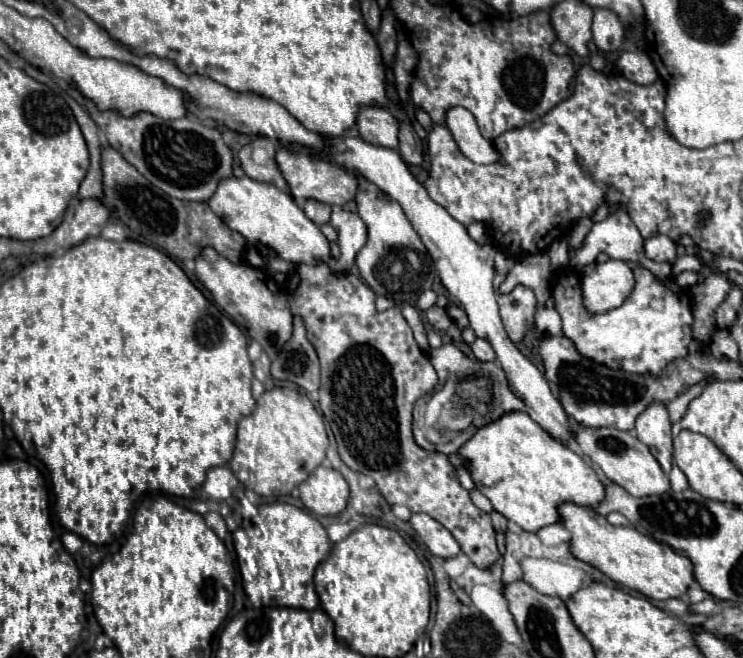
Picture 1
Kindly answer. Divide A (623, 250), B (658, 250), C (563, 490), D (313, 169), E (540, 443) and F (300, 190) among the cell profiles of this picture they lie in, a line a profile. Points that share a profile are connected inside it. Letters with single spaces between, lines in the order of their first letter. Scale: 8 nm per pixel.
A
B
C E
D F

